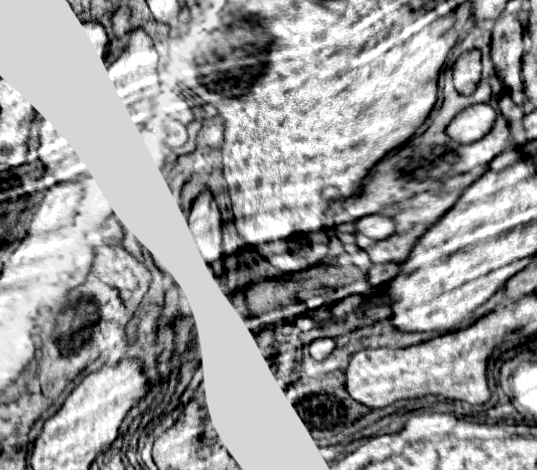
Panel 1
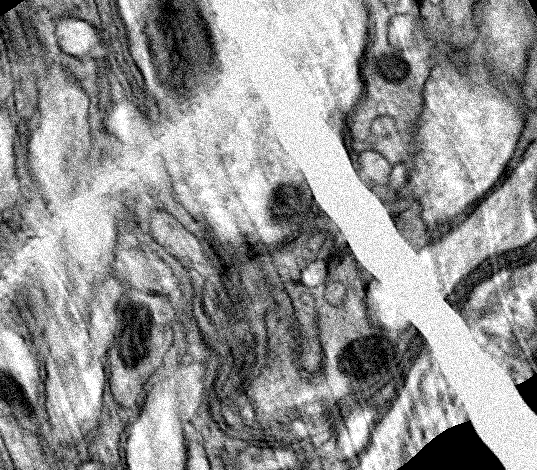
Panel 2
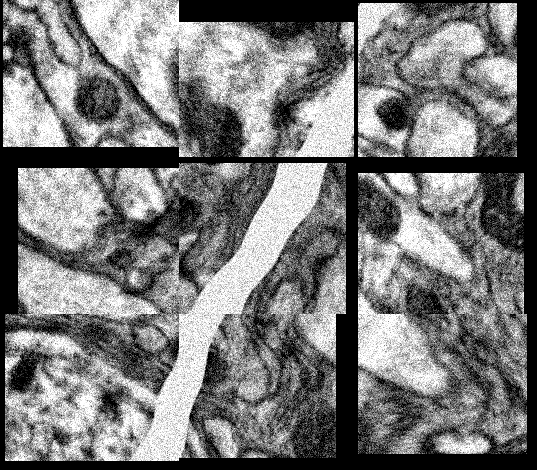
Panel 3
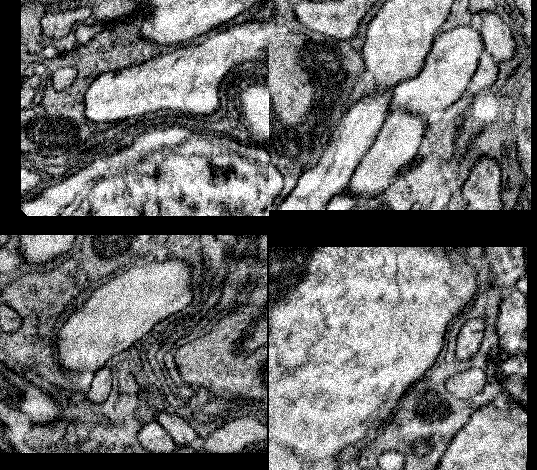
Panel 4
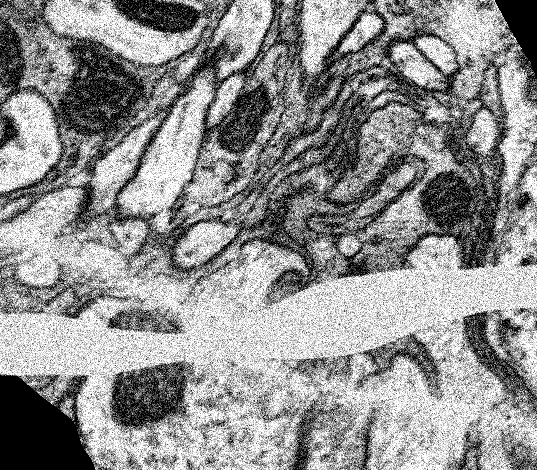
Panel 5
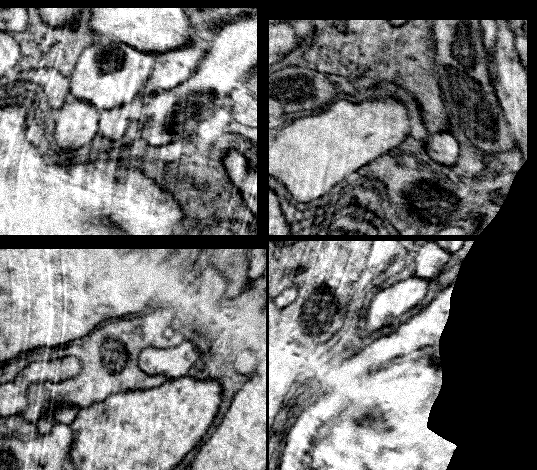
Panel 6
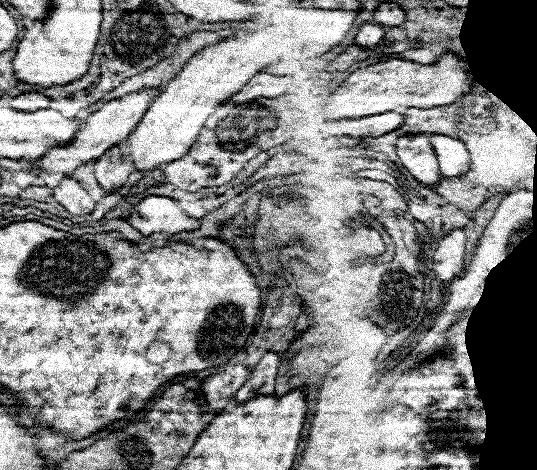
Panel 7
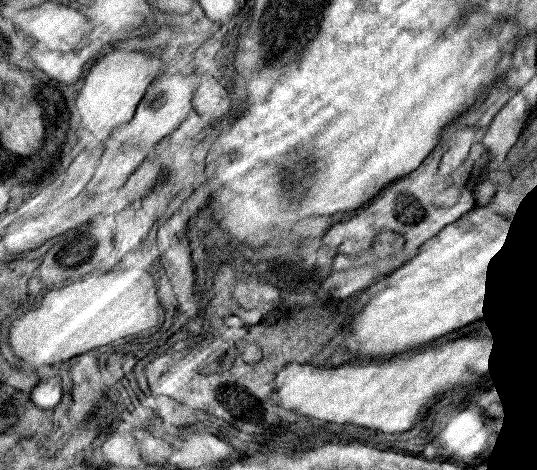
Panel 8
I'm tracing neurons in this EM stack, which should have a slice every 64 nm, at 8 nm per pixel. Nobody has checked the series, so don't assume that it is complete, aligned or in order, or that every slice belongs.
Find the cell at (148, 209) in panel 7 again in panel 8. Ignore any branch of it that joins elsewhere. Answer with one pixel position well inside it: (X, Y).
(174, 253)

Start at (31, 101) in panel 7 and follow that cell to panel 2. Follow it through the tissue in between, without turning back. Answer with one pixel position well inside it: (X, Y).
(25, 94)

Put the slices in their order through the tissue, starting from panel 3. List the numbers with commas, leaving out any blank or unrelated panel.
3, 6, 8, 4, 1, 2, 5, 7

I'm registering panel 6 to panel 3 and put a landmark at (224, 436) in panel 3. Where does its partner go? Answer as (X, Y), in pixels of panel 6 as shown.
(389, 308)

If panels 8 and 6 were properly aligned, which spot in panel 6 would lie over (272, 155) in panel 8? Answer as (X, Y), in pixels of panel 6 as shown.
(96, 210)

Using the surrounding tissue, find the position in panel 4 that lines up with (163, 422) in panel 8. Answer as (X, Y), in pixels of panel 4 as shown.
(200, 411)

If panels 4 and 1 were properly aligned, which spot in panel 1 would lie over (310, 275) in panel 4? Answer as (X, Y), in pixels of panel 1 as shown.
(273, 66)

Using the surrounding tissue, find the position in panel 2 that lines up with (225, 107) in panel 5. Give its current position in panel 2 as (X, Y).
(103, 333)

